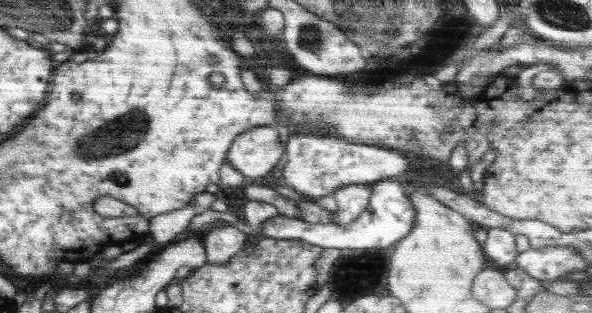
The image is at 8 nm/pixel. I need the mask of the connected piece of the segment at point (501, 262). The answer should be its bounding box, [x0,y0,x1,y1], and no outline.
[483,227,518,268]

